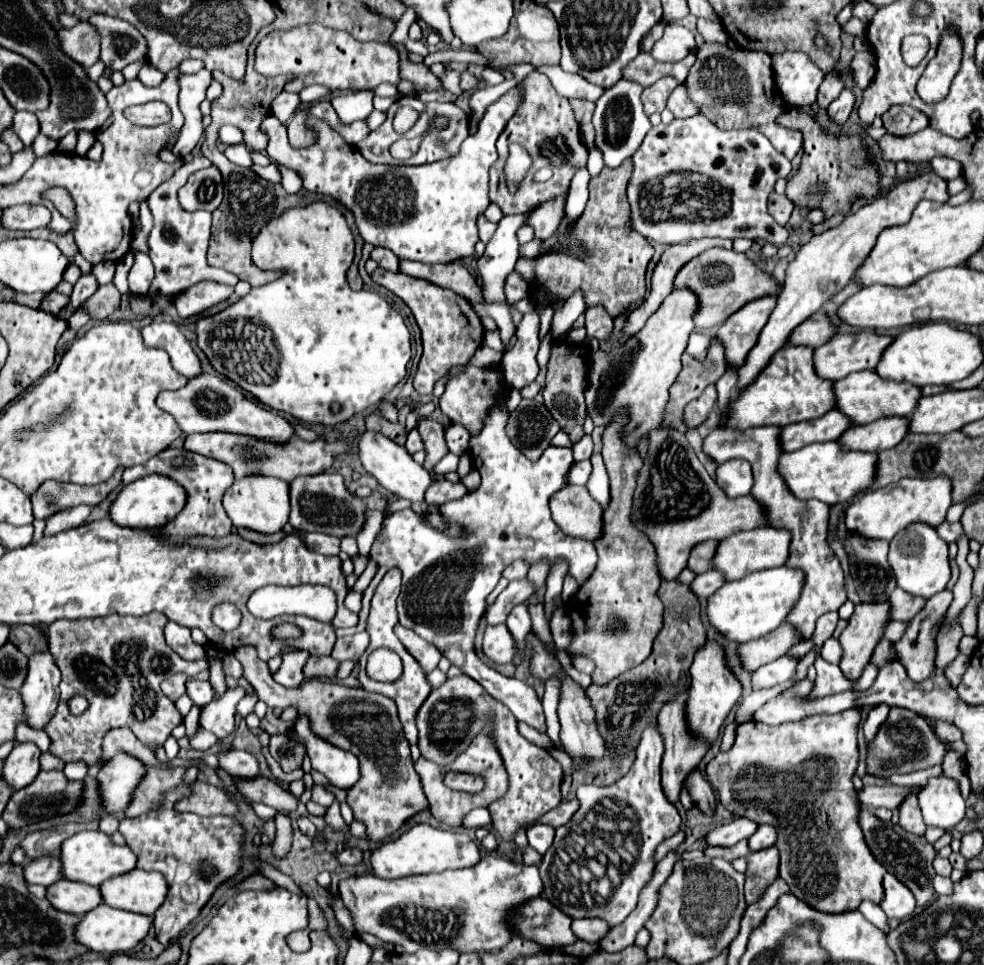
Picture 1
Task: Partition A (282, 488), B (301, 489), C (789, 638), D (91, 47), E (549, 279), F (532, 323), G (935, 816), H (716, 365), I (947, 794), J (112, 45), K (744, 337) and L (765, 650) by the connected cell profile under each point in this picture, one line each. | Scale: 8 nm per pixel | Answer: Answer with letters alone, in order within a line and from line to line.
A
B
C L
D
E
F
G I
H
J
K

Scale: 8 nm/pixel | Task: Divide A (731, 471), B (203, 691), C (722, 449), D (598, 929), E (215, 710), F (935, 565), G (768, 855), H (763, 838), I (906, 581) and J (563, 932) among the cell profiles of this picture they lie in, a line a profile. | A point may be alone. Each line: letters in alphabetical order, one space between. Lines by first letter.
A
B
C
D
E
F I
G
H
J

